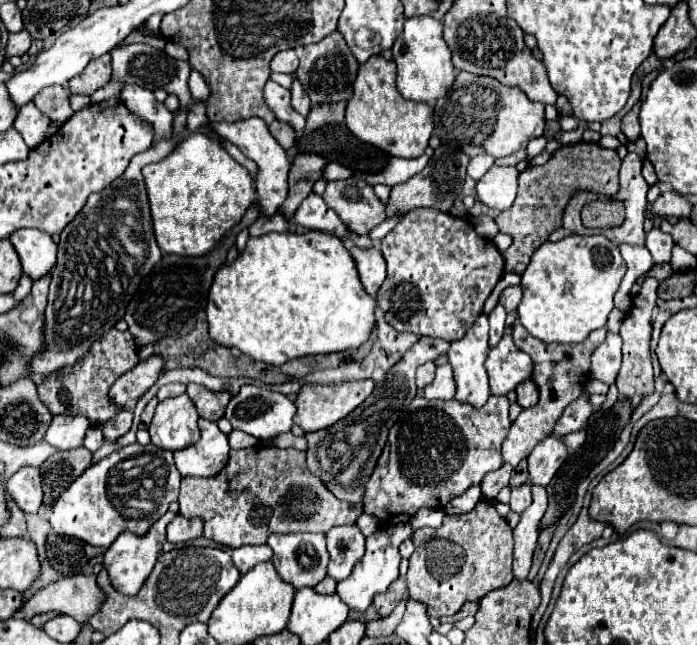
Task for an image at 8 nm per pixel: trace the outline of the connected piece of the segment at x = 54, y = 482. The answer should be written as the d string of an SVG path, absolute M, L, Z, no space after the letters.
M86 447L58 451L50 461L42 463L42 487L44 487L44 503L52 503L70 483L80 477L80 473L90 467L92 453Z

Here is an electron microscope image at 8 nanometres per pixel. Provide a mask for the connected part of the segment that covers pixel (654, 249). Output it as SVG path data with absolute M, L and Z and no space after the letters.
M656 227L646 235L646 247L648 247L648 251L652 253L656 265L660 265L660 263L670 263L672 245L674 245L672 235L662 233L662 231L656 229Z

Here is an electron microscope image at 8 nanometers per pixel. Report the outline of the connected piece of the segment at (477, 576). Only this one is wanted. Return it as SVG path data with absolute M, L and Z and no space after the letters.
M490 501L478 505L464 515L446 515L438 529L422 527L412 535L416 551L410 557L406 575L408 595L428 607L430 617L454 615L466 601L478 601L486 593L508 585L512 575L512 529L500 517Z

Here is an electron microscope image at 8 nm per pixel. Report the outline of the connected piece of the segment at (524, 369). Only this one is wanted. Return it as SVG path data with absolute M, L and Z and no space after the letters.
M506 329L502 341L498 343L498 347L490 349L486 359L492 395L510 393L516 389L518 383L530 379L532 375L532 361L510 341L510 331L512 329Z

